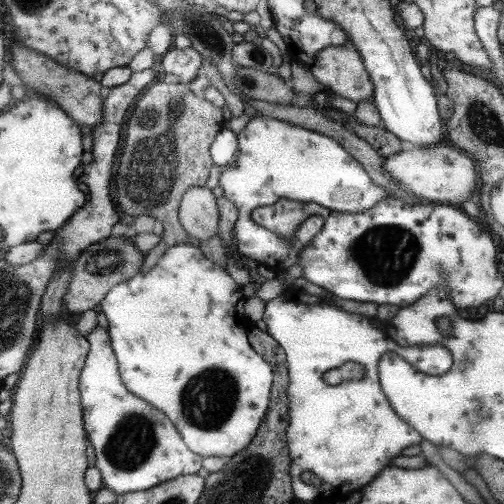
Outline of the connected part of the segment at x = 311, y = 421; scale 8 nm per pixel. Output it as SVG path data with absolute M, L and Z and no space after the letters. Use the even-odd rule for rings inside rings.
M290 286L284 294L266 303L263 322L266 323L266 331L274 340L280 340L279 344L288 352L290 364L290 384L287 389L288 409L290 411L290 423L287 427L287 446L292 450L292 488L296 488L296 498L302 502L333 500L340 494L347 496L348 492L354 492L376 479L384 468L392 466L392 460L400 456L404 448L420 446L423 437L416 432L411 425L400 417L387 400L383 388L378 382L378 362L380 356L388 350L400 353L409 364L420 369L429 376L443 376L452 369L452 353L446 347L436 343L434 345L414 345L402 347L388 336L385 330L378 329L372 319L344 311L336 304L320 302L321 297L309 295L302 289ZM347 362L355 362L364 367L364 377L361 380L344 381L338 386L329 386L323 380L324 373L339 368ZM304 470L314 472L320 478L320 486L304 483L301 478Z

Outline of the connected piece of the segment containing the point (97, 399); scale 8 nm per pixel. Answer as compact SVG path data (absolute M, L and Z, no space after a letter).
M96 326L86 337L91 344L91 350L79 379L79 392L83 396L84 420L87 422L88 439L94 447L96 455L95 467L101 472L103 486L114 490L114 494L126 494L147 491L149 488L158 487L159 484L182 475L199 474L200 468L203 467L203 456L192 452L187 447L182 434L174 428L174 422L170 422L160 410L151 406L147 401L130 393L123 384L122 374L119 372L119 361L116 360L107 328Z

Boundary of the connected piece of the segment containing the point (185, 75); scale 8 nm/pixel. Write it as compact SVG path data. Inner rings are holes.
M173 47L162 58L162 68L168 74L174 74L180 83L190 83L198 76L202 66L202 55L194 47L177 49Z

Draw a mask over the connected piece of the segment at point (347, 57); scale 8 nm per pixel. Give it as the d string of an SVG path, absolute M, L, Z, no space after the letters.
M354 43L324 48L315 56L311 72L326 91L332 94L356 103L362 100L373 101L375 84Z

